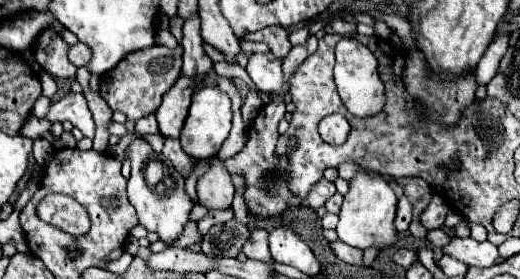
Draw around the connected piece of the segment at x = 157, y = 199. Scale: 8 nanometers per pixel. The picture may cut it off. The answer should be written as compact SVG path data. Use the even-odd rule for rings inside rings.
M126 121L126 129L128 129L128 135L134 137L132 143L130 143L132 175L128 179L128 201L136 209L140 225L144 225L146 231L158 233L158 237L166 245L172 245L182 235L184 225L190 221L190 211L194 207L192 199L188 197L186 189L184 189L184 177L180 177L180 173L176 173L176 169L172 169L170 161L164 161L158 153L154 153L154 149L142 137L134 135L134 123L132 121ZM152 159L162 159L162 163L166 167L166 179L164 179L164 183L160 183L160 187L150 187L144 179L144 169L146 169L148 161L152 161Z

